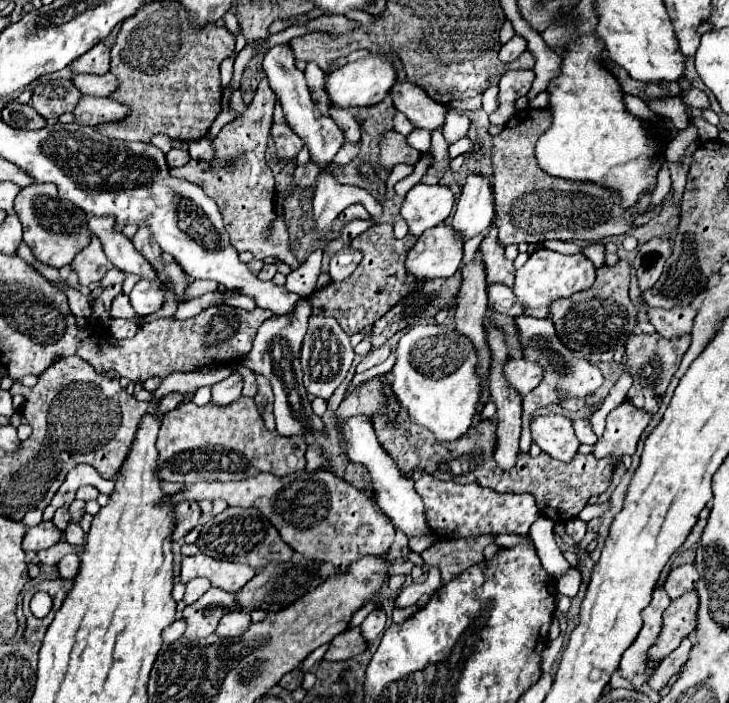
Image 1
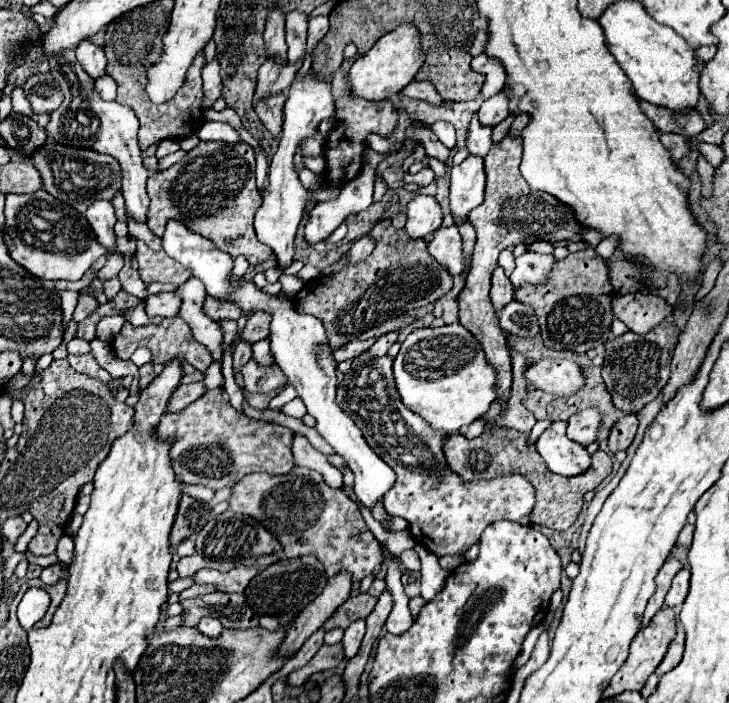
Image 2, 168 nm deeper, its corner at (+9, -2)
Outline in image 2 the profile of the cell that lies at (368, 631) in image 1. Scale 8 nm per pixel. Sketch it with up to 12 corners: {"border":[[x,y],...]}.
{"border":[[362,620],[352,622],[342,638],[344,658],[356,656],[366,632]]}

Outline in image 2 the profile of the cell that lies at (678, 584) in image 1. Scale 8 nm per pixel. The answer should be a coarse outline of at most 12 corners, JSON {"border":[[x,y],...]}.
{"border":[[682,568],[666,596],[666,606],[680,606],[688,594],[690,570]]}

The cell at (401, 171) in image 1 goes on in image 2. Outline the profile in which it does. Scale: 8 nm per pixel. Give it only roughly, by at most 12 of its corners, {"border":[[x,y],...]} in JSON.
{"border":[[426,166],[418,174],[404,172],[406,184],[428,186],[436,176]]}

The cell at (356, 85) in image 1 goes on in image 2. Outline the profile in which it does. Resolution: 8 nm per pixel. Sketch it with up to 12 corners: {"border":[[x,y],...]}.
{"border":[[400,24],[348,72],[348,90],[386,100],[424,64],[420,30]]}

